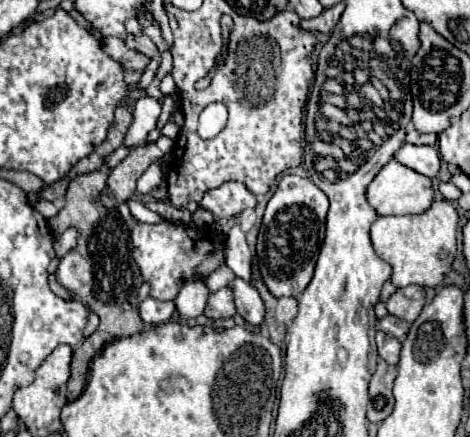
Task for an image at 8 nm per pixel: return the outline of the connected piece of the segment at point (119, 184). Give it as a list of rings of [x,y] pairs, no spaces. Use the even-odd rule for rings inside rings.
[[[161,135],[155,143],[142,144],[131,149],[130,154],[116,168],[110,170],[108,186],[102,194],[112,196],[116,202],[126,202],[134,194],[140,174],[150,166],[150,162],[158,162],[160,156],[171,151],[173,145],[173,140]]]

